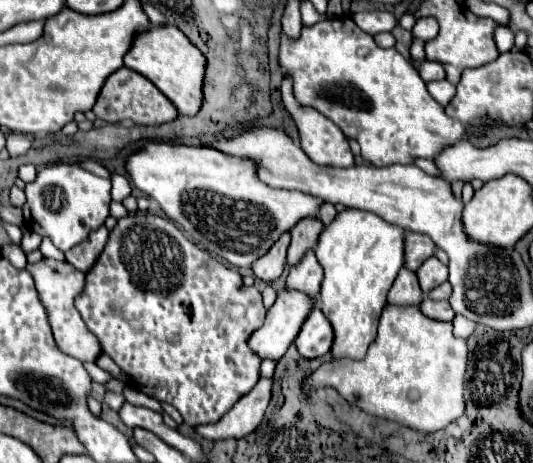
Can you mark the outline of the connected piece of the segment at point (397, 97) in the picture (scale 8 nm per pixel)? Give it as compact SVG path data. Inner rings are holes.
M350 17L328 19L312 27L302 27L298 41L282 35L280 67L294 79L294 97L298 103L318 109L332 123L336 123L346 137L354 137L358 141L356 135L360 135L362 159L374 167L406 163L406 159L412 157L434 159L446 147L458 143L464 135L460 121L450 119L444 113L444 107L430 97L418 69L396 49L378 47L372 35L364 33Z

